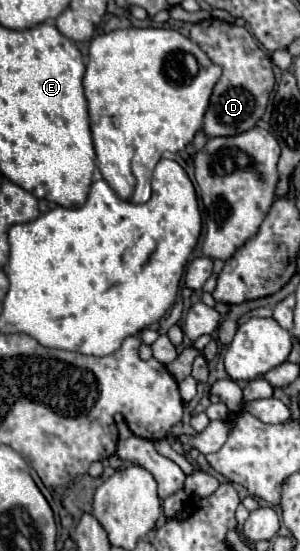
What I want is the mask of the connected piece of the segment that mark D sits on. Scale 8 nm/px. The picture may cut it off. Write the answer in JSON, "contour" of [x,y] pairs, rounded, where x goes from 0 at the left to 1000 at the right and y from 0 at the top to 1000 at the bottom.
{"contour":[[[720,33],[647,44],[633,51],[633,73],[653,76],[693,98],[693,105],[747,127],[713,156],[713,167],[700,174],[700,196],[680,211],[687,247],[767,247],[847,232],[853,221],[873,214],[893,174],[913,160],[907,113],[893,98],[860,87],[853,73],[820,51]]]}

